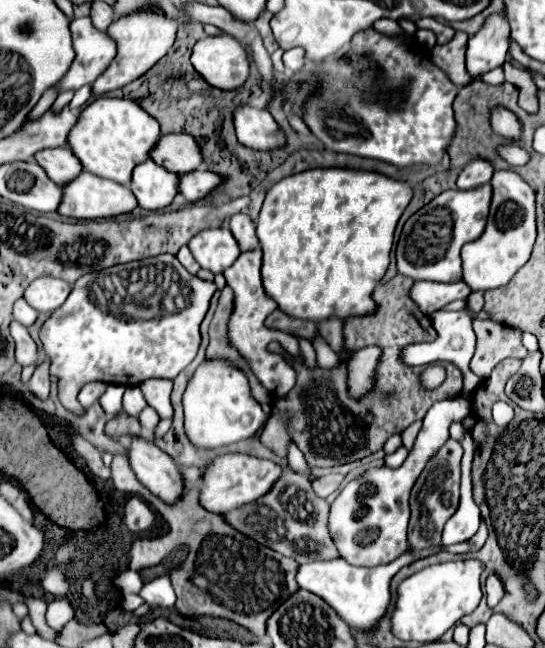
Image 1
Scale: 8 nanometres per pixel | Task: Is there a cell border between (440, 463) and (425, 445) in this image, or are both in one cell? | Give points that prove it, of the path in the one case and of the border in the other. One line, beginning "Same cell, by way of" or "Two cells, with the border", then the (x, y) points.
Two cells, with the border (407, 536), (409, 520), (411, 519), (409, 500), (412, 487), (415, 485), (420, 473), (424, 470), (426, 463), (450, 438)

